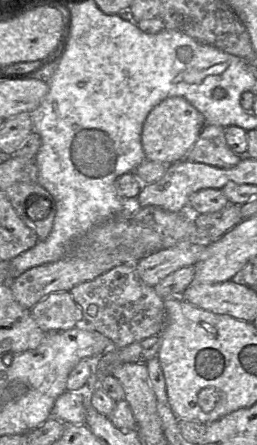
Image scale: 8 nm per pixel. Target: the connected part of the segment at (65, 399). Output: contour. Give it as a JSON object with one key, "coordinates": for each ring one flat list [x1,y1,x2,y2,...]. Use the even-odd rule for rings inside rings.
{"coordinates":[[88,382,82,388,82,392,66,391,55,401,50,418,59,420,65,424,85,423,86,413,91,406,91,394,95,386,88,386]]}

